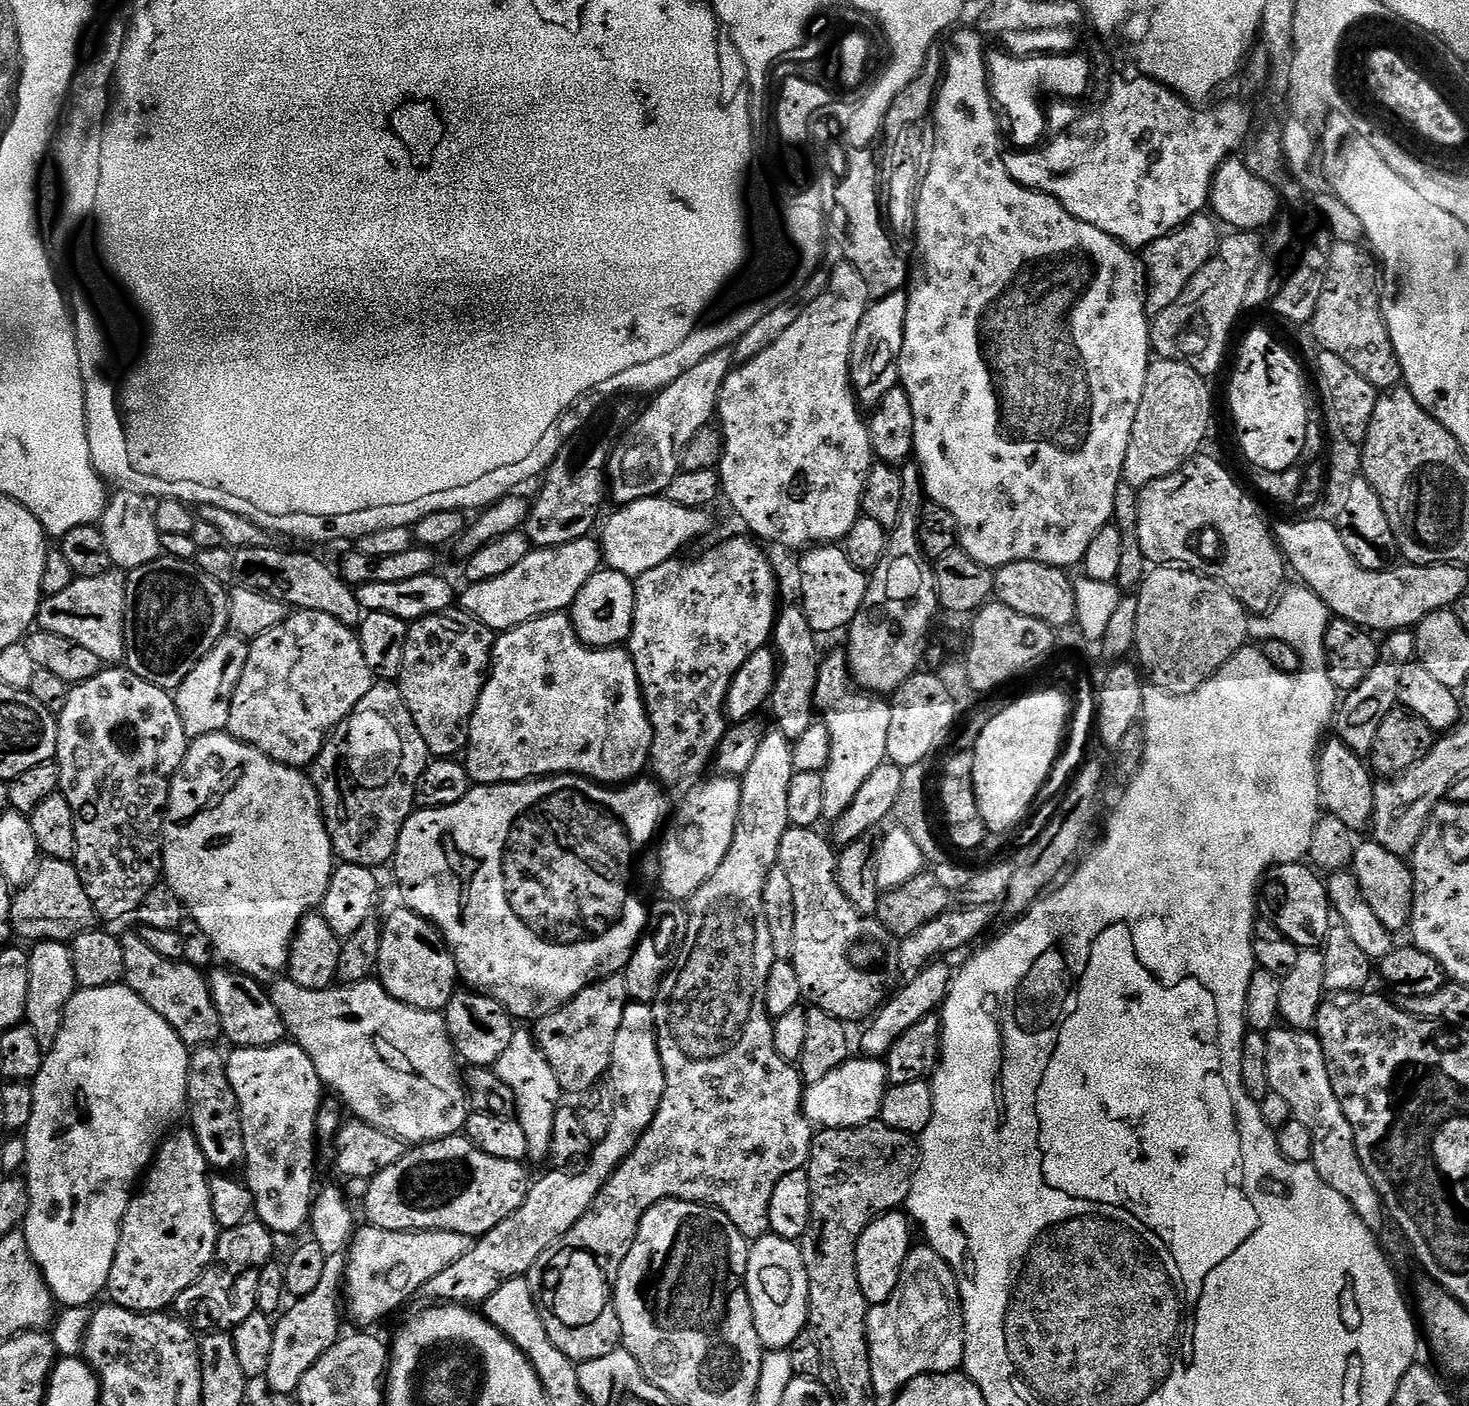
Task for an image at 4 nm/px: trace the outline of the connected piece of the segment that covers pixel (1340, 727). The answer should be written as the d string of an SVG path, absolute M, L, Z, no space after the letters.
M1415 631L1389 632L1379 641L1379 646L1380 653L1374 670L1366 674L1366 682L1362 682L1343 697L1334 717L1335 735L1362 758L1371 753L1374 738L1378 738L1378 729L1382 727L1382 718L1386 718L1386 714L1398 707L1398 688L1402 670L1414 660L1416 654Z

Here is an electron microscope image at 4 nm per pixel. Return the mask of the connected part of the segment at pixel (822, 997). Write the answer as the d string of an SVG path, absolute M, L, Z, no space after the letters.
M789 826L786 830L786 834L782 836L782 846L780 847L780 859L778 861L778 866L782 870L786 870L786 878L790 878L790 886L794 890L794 906L796 910L794 924L794 950L792 951L790 959L794 966L794 970L798 974L798 983L802 985L802 997L809 1005L811 1005L811 1007L826 1010L830 1014L834 1014L838 1017L838 1019L845 1022L860 1019L863 1021L865 1018L871 1017L873 1013L875 1013L877 1009L879 1009L881 1005L883 1005L885 1001L893 995L894 989L901 983L901 941L885 926L885 924L881 922L881 920L876 919L875 916L863 916L854 906L854 902L850 902L850 898L846 896L838 884L838 878L836 877L837 859L838 852L831 839L829 839L825 833L823 836L823 834L820 833L820 830L817 830L816 828L793 828Z

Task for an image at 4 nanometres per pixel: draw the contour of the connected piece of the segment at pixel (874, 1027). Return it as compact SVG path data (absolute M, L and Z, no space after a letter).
M933 962L921 968L911 979L908 985L905 983L897 987L891 999L867 1021L868 1029L860 1036L860 1048L864 1051L861 1053L865 1057L887 1057L896 1040L902 1038L902 1034L906 1034L906 1030L910 1030L914 1022L922 1022L922 1018L933 1015L948 997L948 990L954 979L954 968L948 962Z

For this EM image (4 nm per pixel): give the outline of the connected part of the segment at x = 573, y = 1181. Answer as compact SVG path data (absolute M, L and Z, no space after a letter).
M629 1002L622 1014L622 1026L618 1026L618 1038L614 1038L614 1054L610 1069L610 1087L614 1098L614 1118L610 1130L591 1149L592 1165L585 1172L571 1176L568 1170L548 1172L540 1181L529 1187L526 1198L514 1214L510 1214L501 1224L494 1226L485 1236L473 1243L472 1249L454 1266L446 1266L442 1274L434 1274L430 1282L421 1286L418 1296L428 1306L435 1304L463 1304L480 1306L506 1282L527 1277L528 1271L568 1233L590 1210L594 1198L602 1186L614 1174L614 1170L642 1138L644 1131L654 1122L660 1109L662 1094L666 1086L664 1067L660 1057L660 1047L656 1037L656 1023L651 1003Z

